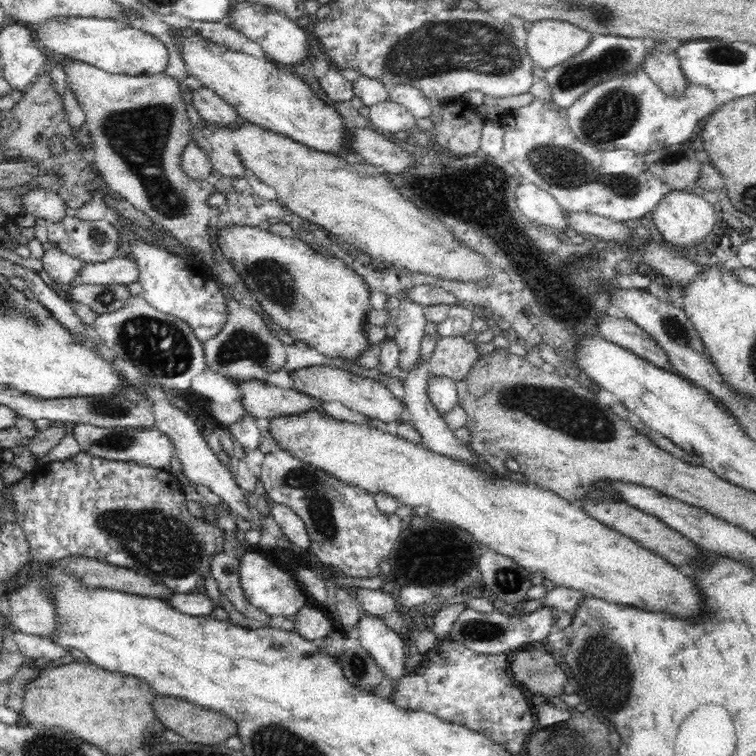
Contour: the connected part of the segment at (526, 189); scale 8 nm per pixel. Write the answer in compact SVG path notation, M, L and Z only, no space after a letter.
M532 183L520 184L516 190L517 205L532 221L566 231L567 215L558 201Z

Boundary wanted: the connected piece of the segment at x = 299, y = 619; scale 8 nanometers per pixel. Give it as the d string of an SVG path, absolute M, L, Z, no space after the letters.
M310 606L300 609L294 615L293 622L295 631L308 643L312 643L316 639L324 639L330 632L338 629L336 622L326 616L322 610L310 608Z

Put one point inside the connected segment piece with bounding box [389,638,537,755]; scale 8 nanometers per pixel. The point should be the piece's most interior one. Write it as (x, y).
(455, 684)

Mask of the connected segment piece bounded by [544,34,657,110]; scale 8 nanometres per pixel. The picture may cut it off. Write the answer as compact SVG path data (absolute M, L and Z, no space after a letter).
M605 34L593 35L591 43L580 54L545 72L544 80L550 86L552 104L566 110L574 104L575 100L578 100L579 96L582 96L582 93L594 88L595 84L610 80L612 76L641 70L650 48L654 48L656 44L657 41L654 39L626 38Z

